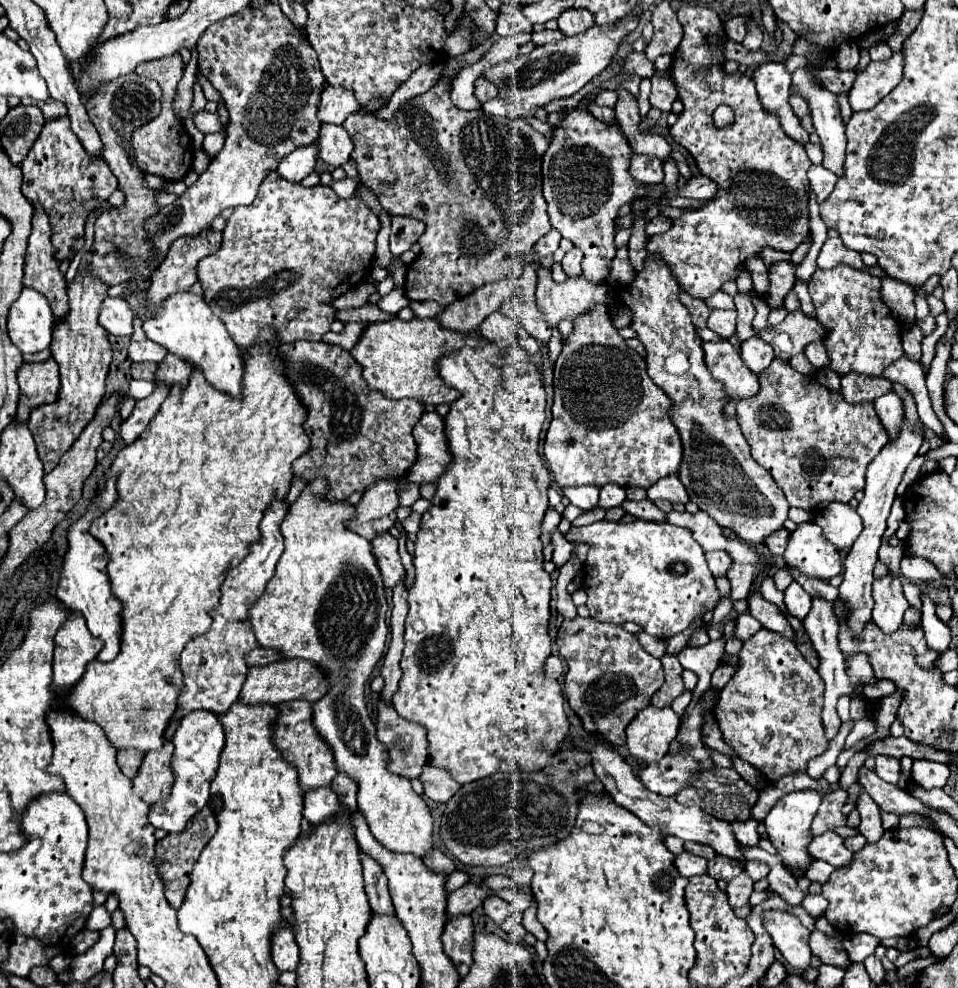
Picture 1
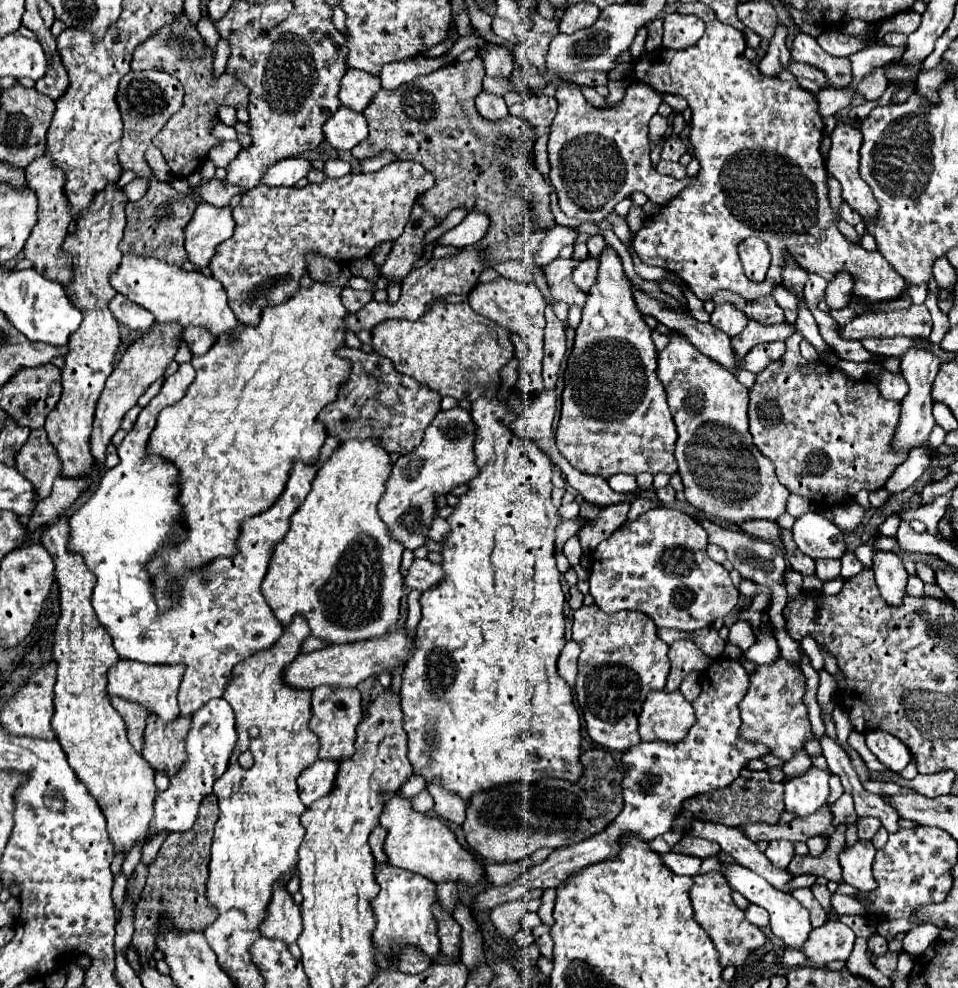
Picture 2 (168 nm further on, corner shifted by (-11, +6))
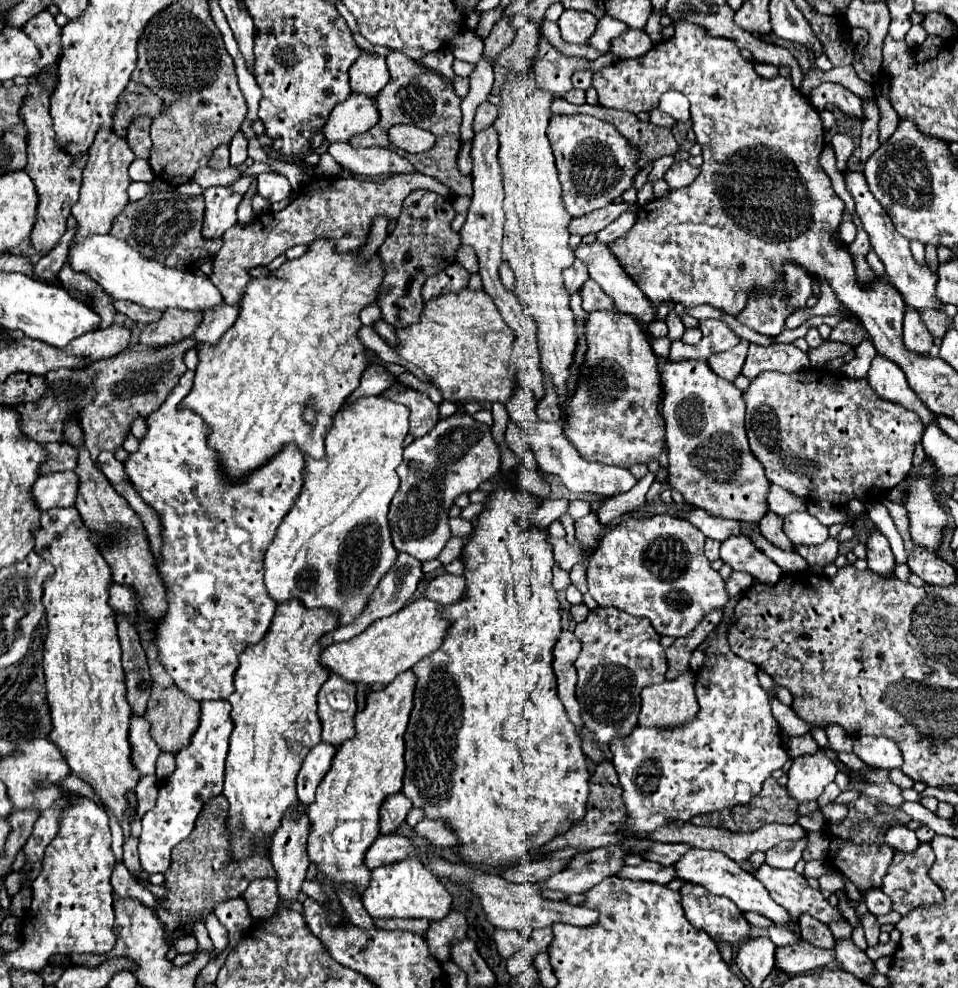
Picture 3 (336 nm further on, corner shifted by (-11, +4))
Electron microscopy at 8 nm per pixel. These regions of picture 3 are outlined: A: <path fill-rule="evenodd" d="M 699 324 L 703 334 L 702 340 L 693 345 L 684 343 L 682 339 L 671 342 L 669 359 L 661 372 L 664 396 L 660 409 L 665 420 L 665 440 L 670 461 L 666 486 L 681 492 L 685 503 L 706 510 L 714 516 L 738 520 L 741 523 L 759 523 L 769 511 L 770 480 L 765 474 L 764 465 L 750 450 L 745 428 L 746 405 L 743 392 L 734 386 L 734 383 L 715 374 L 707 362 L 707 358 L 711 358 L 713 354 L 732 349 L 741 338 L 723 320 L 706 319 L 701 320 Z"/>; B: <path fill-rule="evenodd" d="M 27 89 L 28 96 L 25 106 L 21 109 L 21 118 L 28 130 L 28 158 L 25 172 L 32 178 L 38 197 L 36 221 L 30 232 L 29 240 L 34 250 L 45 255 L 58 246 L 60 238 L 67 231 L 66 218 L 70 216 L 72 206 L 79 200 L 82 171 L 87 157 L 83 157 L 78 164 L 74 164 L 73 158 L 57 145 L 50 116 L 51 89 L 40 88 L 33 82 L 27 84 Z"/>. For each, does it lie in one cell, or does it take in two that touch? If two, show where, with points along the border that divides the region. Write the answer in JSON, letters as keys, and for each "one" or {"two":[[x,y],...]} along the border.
{"A":{"two":[[669,359],[696,358],[706,360]]},"B":"one"}

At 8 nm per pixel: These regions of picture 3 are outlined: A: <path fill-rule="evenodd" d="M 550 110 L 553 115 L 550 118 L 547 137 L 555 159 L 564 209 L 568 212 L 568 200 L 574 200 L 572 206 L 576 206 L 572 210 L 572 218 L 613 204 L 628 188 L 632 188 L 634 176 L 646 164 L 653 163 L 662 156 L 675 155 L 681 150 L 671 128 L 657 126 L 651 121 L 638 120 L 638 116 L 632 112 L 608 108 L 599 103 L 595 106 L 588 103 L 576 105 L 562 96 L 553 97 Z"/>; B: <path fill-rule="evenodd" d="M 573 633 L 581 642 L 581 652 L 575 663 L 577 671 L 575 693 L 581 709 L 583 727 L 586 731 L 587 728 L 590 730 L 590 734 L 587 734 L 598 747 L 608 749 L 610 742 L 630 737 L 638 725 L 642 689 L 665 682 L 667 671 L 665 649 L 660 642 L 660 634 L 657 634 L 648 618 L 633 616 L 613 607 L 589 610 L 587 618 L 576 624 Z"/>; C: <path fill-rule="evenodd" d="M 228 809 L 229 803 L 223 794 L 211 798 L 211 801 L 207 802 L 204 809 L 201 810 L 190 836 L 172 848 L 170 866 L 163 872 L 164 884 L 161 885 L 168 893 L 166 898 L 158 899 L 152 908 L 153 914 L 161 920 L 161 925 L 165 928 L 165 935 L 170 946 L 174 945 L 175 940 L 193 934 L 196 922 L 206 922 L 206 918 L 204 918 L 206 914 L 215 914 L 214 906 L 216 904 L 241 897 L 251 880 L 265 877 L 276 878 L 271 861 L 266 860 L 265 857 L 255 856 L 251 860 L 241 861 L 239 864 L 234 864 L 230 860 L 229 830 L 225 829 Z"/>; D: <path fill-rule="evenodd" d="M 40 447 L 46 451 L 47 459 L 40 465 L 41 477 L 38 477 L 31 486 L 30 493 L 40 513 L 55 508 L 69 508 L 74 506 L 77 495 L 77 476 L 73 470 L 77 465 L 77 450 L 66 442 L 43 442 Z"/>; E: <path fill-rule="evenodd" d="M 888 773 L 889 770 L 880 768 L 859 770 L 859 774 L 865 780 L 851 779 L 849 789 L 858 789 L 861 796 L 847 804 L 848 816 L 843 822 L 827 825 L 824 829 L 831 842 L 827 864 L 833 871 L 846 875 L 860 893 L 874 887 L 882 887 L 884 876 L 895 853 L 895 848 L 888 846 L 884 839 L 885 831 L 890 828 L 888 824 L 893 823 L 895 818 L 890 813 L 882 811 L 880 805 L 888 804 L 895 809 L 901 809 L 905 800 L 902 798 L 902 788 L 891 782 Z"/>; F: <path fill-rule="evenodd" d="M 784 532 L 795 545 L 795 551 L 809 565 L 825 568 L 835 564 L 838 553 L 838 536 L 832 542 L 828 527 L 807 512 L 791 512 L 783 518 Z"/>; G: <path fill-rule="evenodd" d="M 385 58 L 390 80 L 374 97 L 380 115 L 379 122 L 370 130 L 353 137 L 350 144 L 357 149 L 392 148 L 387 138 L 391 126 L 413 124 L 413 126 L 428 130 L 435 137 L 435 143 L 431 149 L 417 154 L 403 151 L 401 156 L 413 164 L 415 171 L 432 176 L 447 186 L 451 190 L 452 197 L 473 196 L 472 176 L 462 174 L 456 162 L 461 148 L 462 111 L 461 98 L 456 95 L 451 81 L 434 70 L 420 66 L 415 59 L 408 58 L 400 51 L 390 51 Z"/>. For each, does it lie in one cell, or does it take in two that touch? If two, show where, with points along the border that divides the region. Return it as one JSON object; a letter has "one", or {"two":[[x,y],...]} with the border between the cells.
{"A":{"two":[[553,115],[582,113],[593,115],[611,123],[638,148],[638,164],[641,168]]},"B":"one","C":"one","D":{"two":[[72,471],[55,471],[41,475]]},"E":"one","F":{"two":[[828,537],[825,542],[815,545],[795,545]]},"G":"one"}

